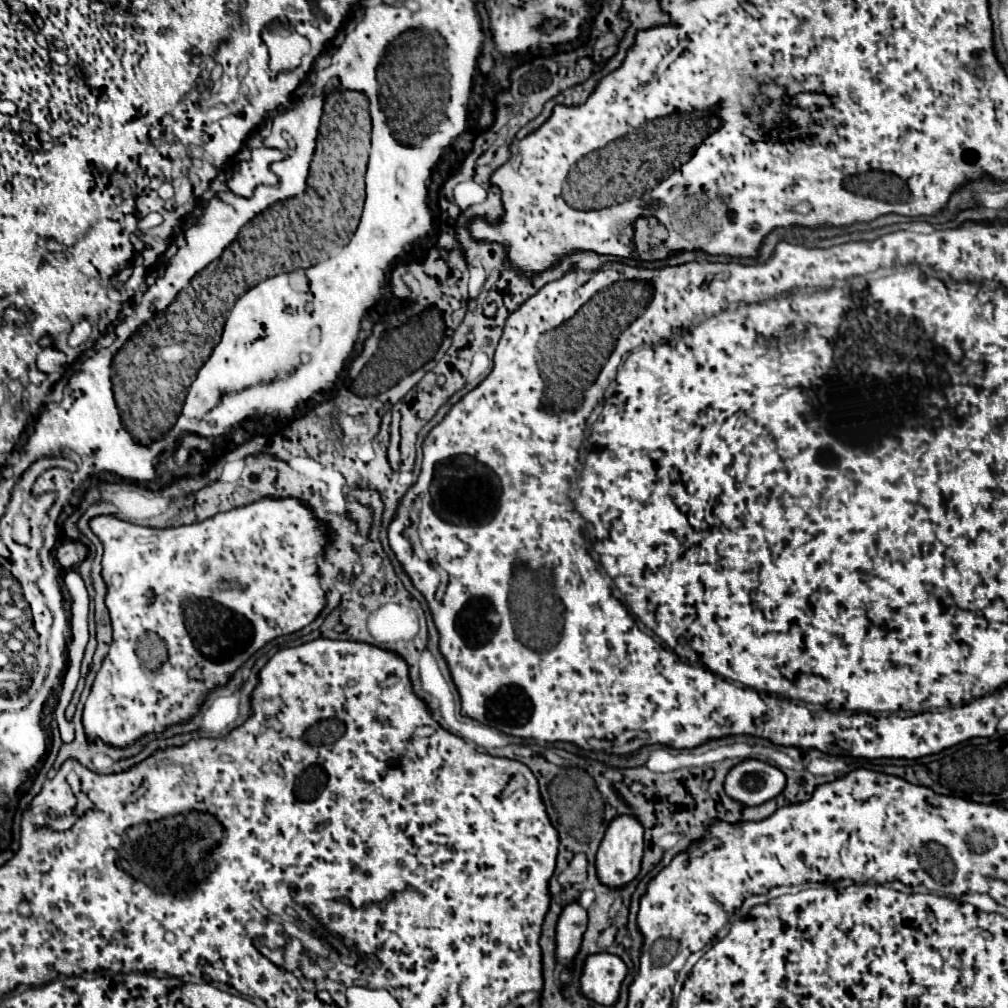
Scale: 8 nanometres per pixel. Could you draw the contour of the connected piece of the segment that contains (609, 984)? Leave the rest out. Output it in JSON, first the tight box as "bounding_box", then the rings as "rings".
{"bounding_box":[581,952,627,1006],"rings":[[[599,952],[589,954],[581,968],[581,994],[597,1004],[611,1006],[619,996],[619,986],[627,974],[627,966],[619,956]]]}

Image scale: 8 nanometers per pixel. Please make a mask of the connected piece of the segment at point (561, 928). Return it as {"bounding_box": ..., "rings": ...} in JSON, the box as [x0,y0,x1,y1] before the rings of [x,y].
{"bounding_box":[557,902,587,964],"rings":[[[579,902],[567,904],[557,922],[557,952],[561,964],[571,964],[587,928],[587,910]]]}

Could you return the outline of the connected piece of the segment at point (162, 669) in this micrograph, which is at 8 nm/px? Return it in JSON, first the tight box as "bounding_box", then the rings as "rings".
{"bounding_box":[83,496,331,748],"rings":[[[265,496],[203,522],[173,528],[137,526],[115,514],[95,516],[89,526],[105,546],[101,576],[107,586],[105,606],[113,628],[109,656],[97,672],[83,708],[89,744],[99,738],[107,746],[127,748],[149,732],[163,732],[173,724],[191,720],[199,714],[205,692],[225,686],[235,670],[267,642],[311,624],[327,604],[319,580],[319,562],[331,542],[331,528],[301,498]]]}

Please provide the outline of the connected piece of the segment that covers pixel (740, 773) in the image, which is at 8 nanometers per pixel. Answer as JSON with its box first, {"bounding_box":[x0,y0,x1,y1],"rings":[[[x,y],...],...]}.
{"bounding_box":[725,760,785,806],"rings":[[[743,760],[733,766],[725,778],[725,792],[745,806],[757,806],[775,798],[785,788],[785,776],[779,768],[761,760]]]}

